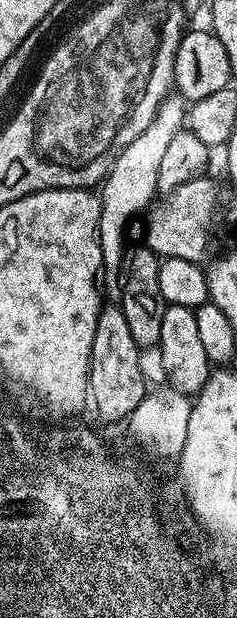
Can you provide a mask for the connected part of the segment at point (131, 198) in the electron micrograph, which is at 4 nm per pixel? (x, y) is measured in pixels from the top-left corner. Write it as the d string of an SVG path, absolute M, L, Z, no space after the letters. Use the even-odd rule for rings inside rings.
M171 91L162 101L146 132L115 157L116 162L110 170L102 192L100 191L101 209L97 233L100 235L100 247L103 254L102 290L107 299L108 297L110 300L121 299L122 271L126 258L126 252L124 254L126 224L134 213L147 209L157 195L157 180L161 172L162 159L166 156L172 139L180 129L183 129L187 121L187 107L187 99L179 91Z

